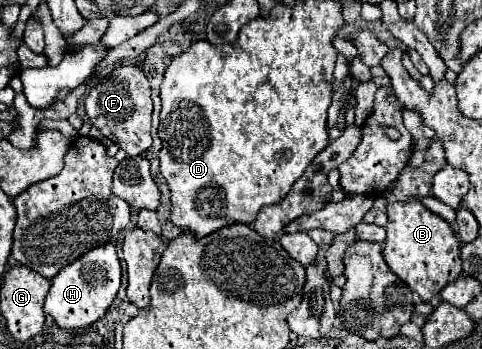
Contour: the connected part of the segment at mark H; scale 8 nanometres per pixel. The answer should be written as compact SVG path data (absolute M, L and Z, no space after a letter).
M103 244L87 252L67 268L63 268L63 272L59 272L51 280L51 288L45 298L45 314L51 316L55 324L63 330L85 330L107 314L109 306L117 296L119 286L121 286L121 264L117 250L113 244Z

